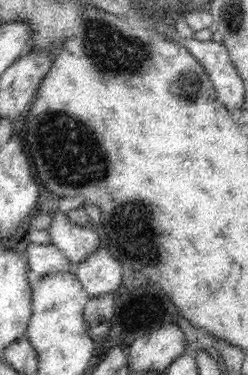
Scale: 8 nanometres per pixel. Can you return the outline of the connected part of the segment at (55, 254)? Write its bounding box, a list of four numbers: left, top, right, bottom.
[24,242,74,278]

